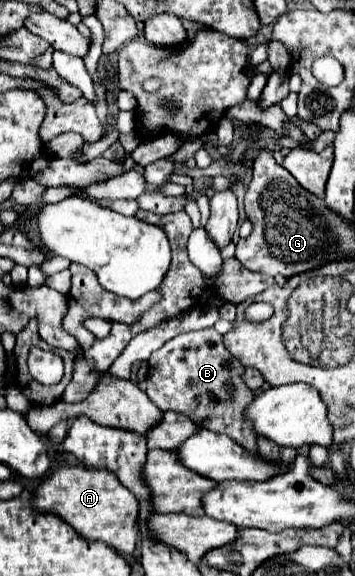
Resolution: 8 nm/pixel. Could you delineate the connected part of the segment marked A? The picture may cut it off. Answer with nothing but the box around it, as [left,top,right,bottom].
[34,466,138,554]

